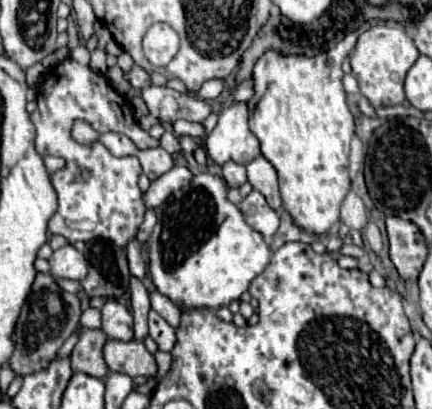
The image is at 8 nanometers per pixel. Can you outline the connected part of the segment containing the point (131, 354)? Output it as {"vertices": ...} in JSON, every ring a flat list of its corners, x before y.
{"vertices":[[106,339,102,351,104,351,104,361,108,365,108,371,112,373,126,373,130,377,156,375,154,355,144,347,142,341]]}

